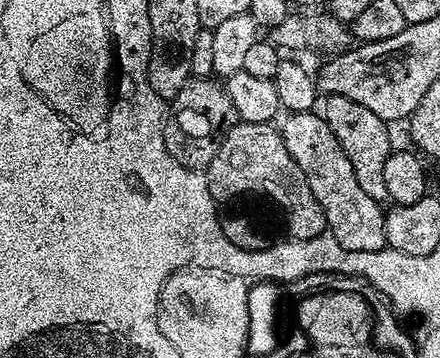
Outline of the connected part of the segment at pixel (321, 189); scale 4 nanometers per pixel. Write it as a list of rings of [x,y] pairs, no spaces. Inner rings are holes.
[[[316,111],[288,113],[285,118],[279,131],[286,143],[286,151],[290,151],[290,155],[294,155],[294,163],[302,167],[306,183],[310,183],[310,191],[314,191],[314,199],[318,199],[326,215],[327,232],[338,239],[346,251],[378,251],[385,248],[385,210],[381,202],[370,199],[370,195],[362,191],[354,175],[354,167],[350,167],[350,159],[346,159],[346,151],[342,151],[328,122]]]

